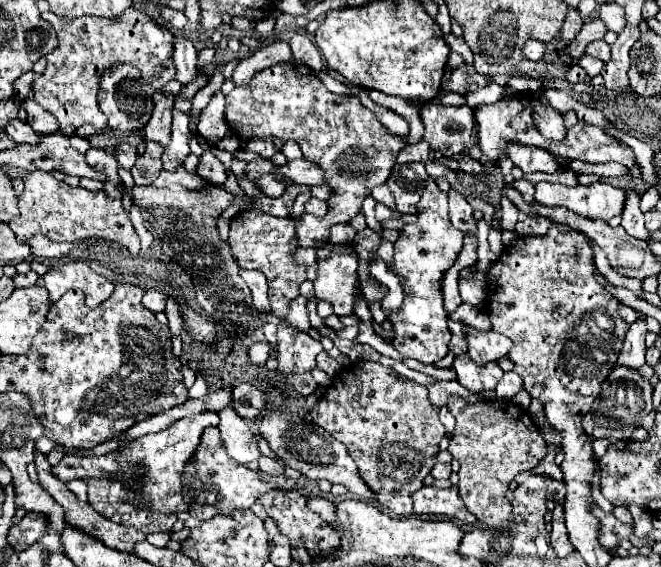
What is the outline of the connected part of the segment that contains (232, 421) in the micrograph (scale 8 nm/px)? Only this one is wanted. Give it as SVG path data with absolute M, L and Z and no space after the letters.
M231 407L221 409L219 419L221 419L219 431L221 431L221 441L225 445L225 451L241 465L257 461L259 449L257 449L257 439L253 435L253 429Z

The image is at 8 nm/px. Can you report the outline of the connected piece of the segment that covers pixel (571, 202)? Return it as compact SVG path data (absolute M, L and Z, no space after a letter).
M535 183L535 201L549 207L567 207L589 219L609 221L623 211L625 195L621 189L609 183L575 185L567 187L561 183Z

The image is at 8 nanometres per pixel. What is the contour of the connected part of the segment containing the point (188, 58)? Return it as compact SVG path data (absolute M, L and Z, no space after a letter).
M177 37L175 39L175 53L173 53L173 61L175 61L175 81L181 85L191 83L197 77L197 51L191 45L191 41Z

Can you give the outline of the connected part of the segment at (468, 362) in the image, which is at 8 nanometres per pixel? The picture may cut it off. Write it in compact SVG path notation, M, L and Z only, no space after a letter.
M469 355L455 357L453 369L457 373L457 381L473 393L495 389L495 385L503 377L503 369L499 367L497 361L489 361L487 365L477 365Z

